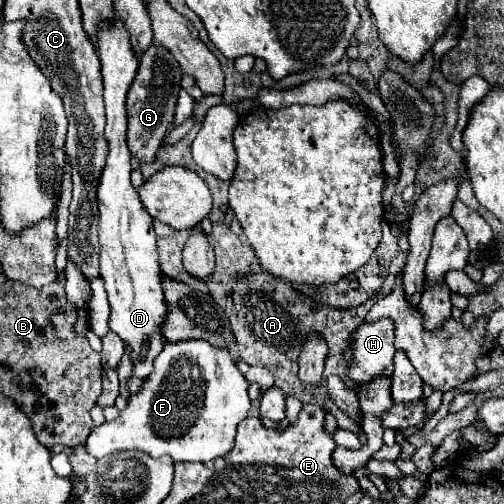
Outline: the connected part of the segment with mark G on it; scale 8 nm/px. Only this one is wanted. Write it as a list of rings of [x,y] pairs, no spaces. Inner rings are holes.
[[[150,46],[140,56],[138,74],[128,90],[126,98],[126,114],[128,114],[128,148],[132,150],[132,158],[138,158],[142,164],[152,164],[156,152],[160,150],[166,132],[174,120],[174,106],[180,92],[182,70],[172,58],[172,54],[162,46]]]

